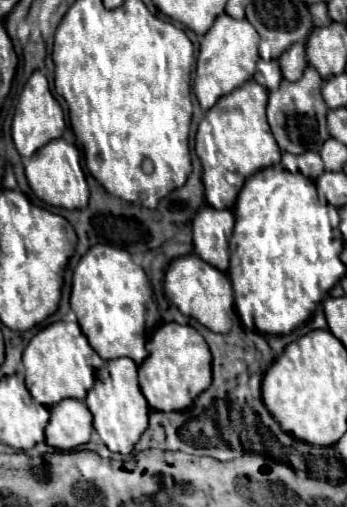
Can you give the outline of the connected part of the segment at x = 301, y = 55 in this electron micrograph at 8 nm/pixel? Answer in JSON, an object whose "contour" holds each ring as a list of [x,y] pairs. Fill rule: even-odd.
{"contour":[[[293,44],[289,46],[281,56],[279,56],[279,66],[283,72],[283,78],[287,80],[299,80],[301,72],[307,66],[307,58],[305,58],[305,46],[303,44]]]}

